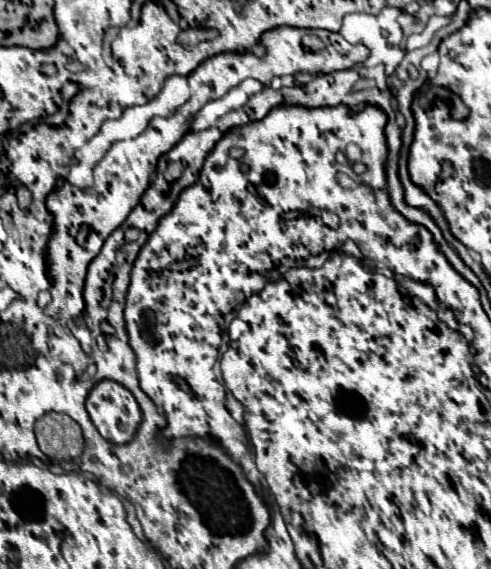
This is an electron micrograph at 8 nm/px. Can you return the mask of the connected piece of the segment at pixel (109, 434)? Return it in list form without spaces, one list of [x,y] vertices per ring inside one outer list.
[[[102,380],[90,390],[86,410],[98,432],[114,444],[132,440],[132,434],[142,420],[142,412],[134,396],[122,384],[112,380]]]

